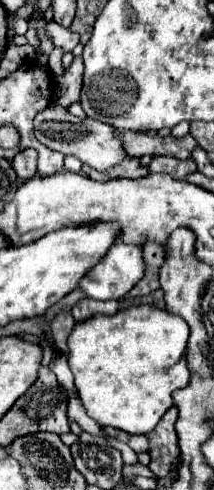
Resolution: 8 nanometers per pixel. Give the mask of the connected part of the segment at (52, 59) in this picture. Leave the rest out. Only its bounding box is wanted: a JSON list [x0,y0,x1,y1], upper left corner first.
[48,49,64,77]

